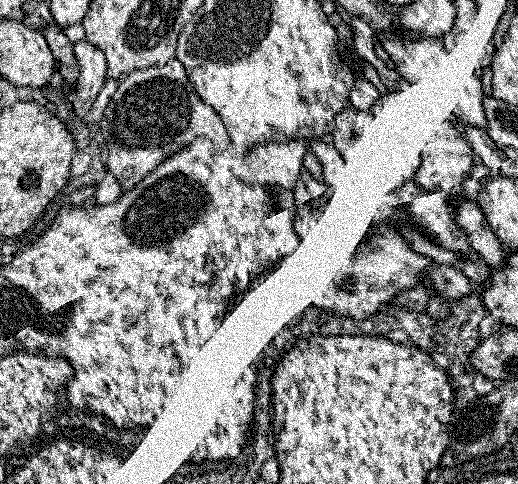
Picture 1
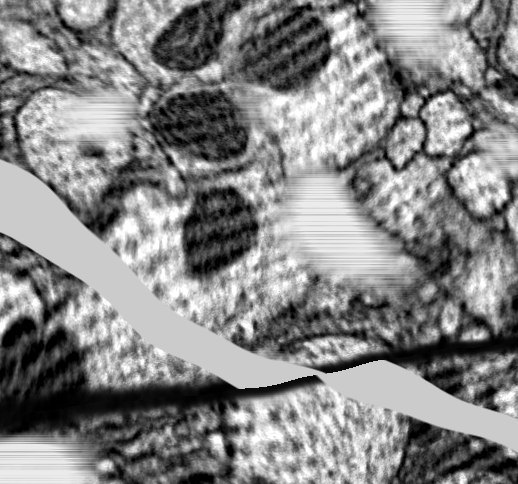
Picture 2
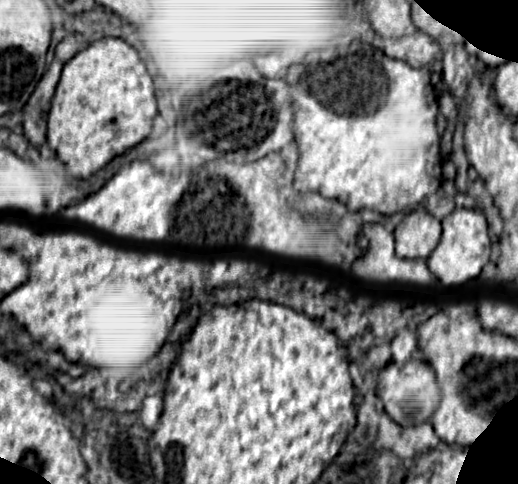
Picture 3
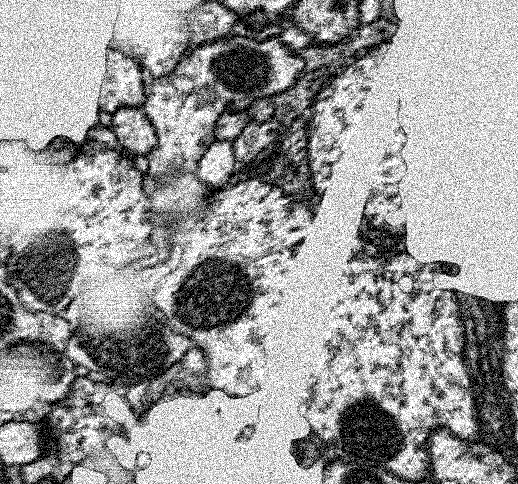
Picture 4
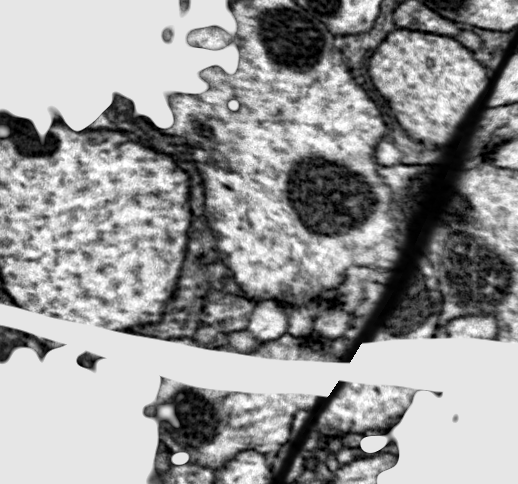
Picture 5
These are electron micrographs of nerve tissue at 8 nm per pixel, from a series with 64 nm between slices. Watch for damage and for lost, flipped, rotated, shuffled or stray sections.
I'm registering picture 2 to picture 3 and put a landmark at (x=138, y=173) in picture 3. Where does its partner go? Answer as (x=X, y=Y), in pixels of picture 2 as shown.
(x=144, y=192)

